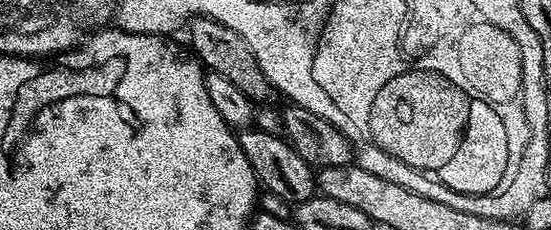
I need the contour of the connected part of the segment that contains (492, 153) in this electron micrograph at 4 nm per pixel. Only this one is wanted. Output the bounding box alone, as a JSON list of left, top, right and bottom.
[440,99,518,199]

